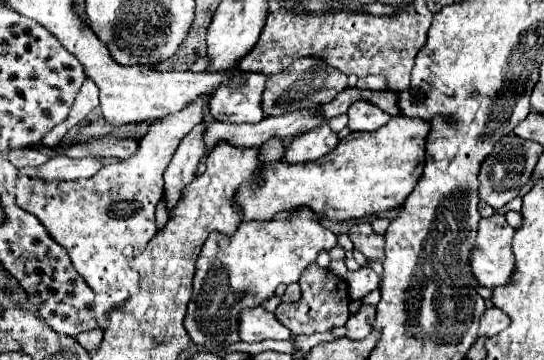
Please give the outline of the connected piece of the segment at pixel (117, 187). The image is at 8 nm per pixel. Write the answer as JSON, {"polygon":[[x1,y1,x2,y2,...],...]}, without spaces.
{"polygon":[[212,94,200,96,184,110,156,120,140,140,138,152,120,164,106,164,96,176,72,182,44,182,36,176,20,176,16,204,34,214,48,234,66,248,76,272,96,294,96,320,106,326,108,312,126,302,138,290,138,276,128,265,137,248,144,248,154,236,156,204,164,196,162,174,184,134,204,120,204,106]]}

